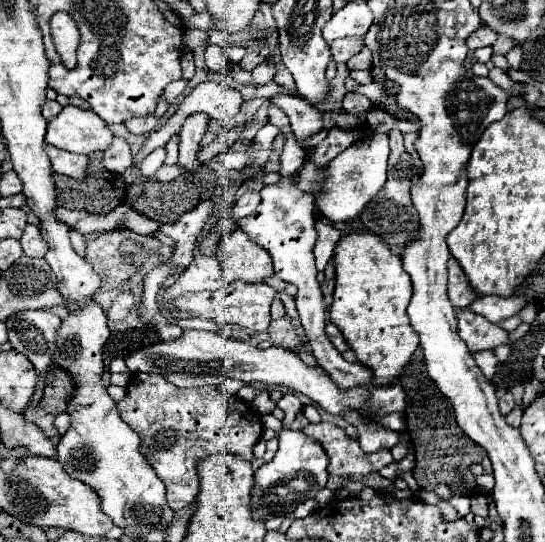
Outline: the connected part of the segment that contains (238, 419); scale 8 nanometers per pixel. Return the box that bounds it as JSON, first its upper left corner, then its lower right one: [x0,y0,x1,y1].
[118,374,262,510]

